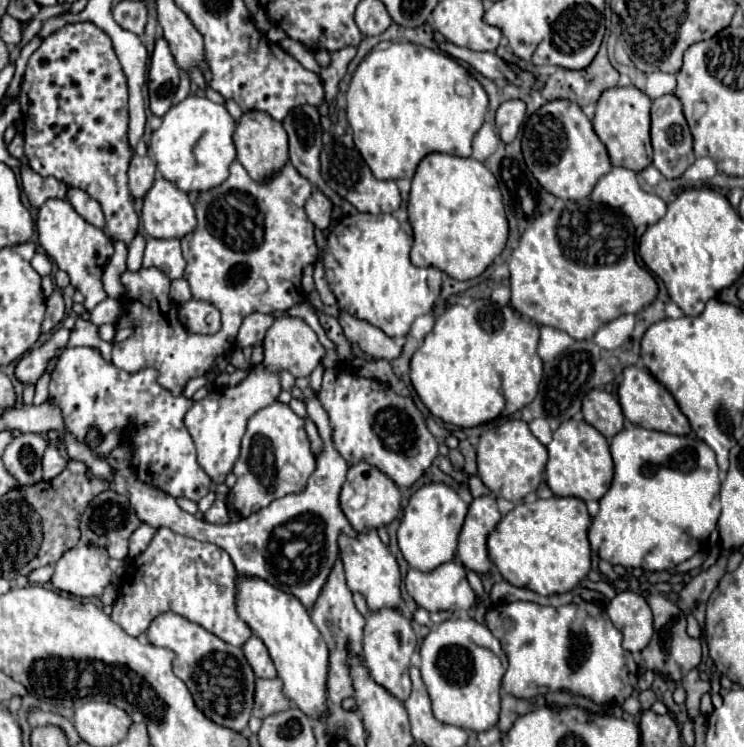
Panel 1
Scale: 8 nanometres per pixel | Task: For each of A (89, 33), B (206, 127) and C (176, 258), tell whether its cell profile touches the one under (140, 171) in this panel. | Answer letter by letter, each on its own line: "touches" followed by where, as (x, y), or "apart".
A: touches (127, 175)
B: touches (153, 162)
C: apart

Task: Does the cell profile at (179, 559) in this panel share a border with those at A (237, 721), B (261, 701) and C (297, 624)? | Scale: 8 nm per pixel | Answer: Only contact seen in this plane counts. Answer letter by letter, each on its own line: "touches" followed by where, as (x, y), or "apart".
A: touches (191, 622)
B: apart
C: touches (236, 609)

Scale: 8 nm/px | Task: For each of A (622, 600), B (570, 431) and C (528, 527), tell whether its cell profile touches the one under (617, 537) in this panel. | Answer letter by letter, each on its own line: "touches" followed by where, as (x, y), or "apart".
A: apart
B: touches (613, 470)
C: touches (588, 537)

